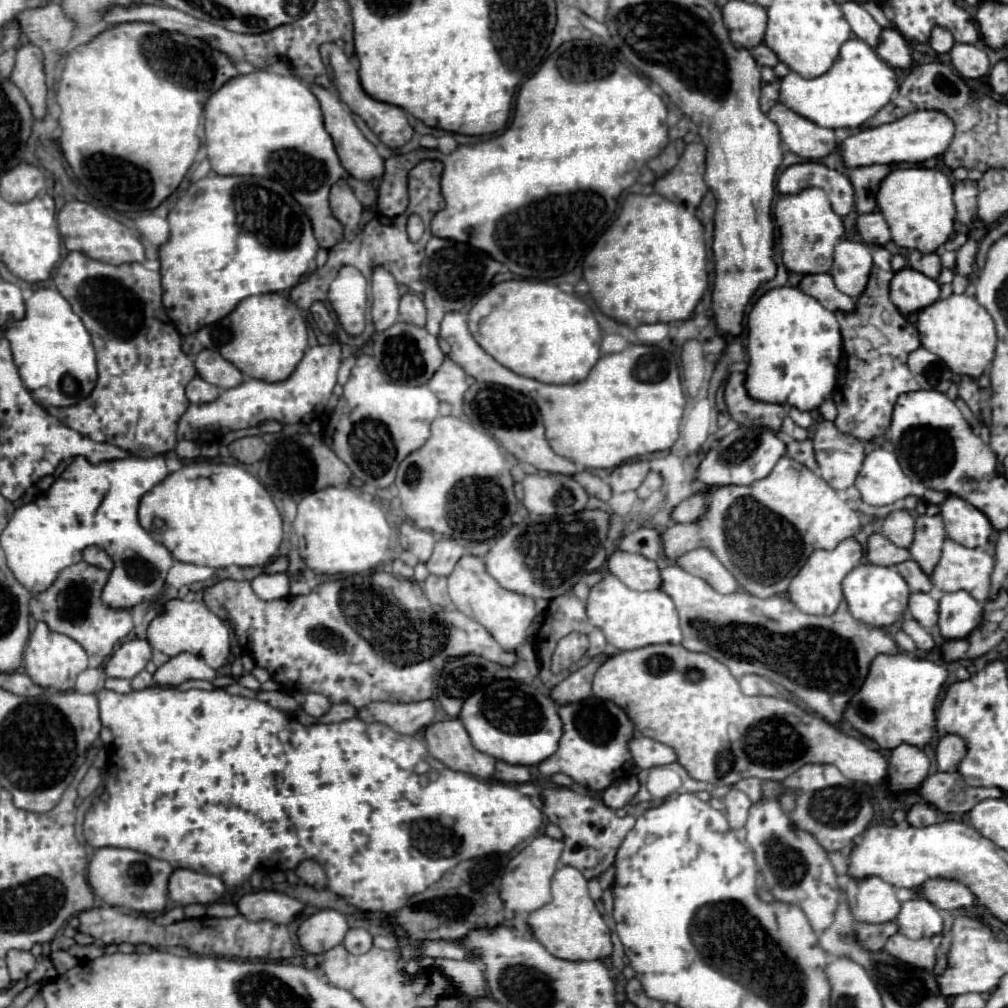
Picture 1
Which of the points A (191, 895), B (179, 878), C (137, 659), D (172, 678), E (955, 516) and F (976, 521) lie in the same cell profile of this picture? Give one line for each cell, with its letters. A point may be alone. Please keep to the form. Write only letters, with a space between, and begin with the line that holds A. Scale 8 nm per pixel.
A B
C
D
E F

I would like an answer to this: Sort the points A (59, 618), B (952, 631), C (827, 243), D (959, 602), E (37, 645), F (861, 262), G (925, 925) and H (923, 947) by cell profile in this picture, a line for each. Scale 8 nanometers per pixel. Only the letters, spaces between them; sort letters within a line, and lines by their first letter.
A
B D
C
E
F
G
H

